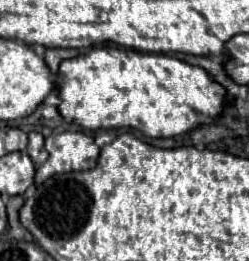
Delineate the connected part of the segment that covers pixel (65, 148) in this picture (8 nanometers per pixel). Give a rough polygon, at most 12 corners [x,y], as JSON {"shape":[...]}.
{"shape":[[83,132],[45,138],[49,158],[37,186],[57,174],[95,168],[99,148]]}

